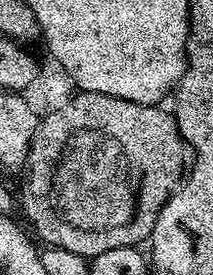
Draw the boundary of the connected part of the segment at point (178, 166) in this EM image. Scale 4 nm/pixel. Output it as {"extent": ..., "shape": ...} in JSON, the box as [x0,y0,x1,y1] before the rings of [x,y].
{"extent":[21,92,187,259],"shape":[[[77,92],[74,93],[70,102],[63,105],[63,108],[58,111],[53,111],[49,115],[42,117],[40,121],[37,123],[37,131],[35,132],[35,136],[33,137],[33,143],[31,144],[31,148],[29,149],[29,161],[27,165],[24,167],[23,175],[25,174],[25,183],[21,186],[21,210],[25,213],[25,218],[27,221],[33,225],[32,233],[36,235],[38,239],[39,237],[45,241],[45,244],[52,244],[54,246],[58,246],[59,248],[67,248],[67,252],[79,252],[79,256],[83,256],[87,259],[95,259],[100,256],[103,252],[111,252],[111,248],[123,248],[124,246],[137,246],[141,244],[141,241],[148,239],[150,235],[153,233],[153,229],[155,228],[155,220],[159,216],[159,212],[163,208],[163,204],[166,200],[168,200],[170,194],[173,193],[174,190],[177,189],[179,183],[182,181],[183,175],[187,170],[187,162],[185,166],[185,154],[187,158],[187,147],[185,142],[181,139],[181,133],[179,132],[179,128],[177,127],[176,117],[172,113],[169,114],[165,110],[160,110],[162,107],[160,105],[154,104],[152,106],[144,106],[143,104],[139,104],[138,102],[132,102],[131,100],[123,100],[122,98],[116,98],[115,96],[107,96],[106,94],[90,94],[88,92]]]}

